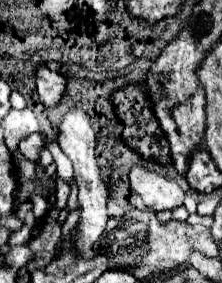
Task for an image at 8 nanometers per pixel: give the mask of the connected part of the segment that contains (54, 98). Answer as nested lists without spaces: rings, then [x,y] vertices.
[[[45,66],[37,70],[37,94],[43,106],[49,106],[49,108],[57,106],[65,94],[65,86],[67,86],[67,80],[59,72],[53,72]]]

